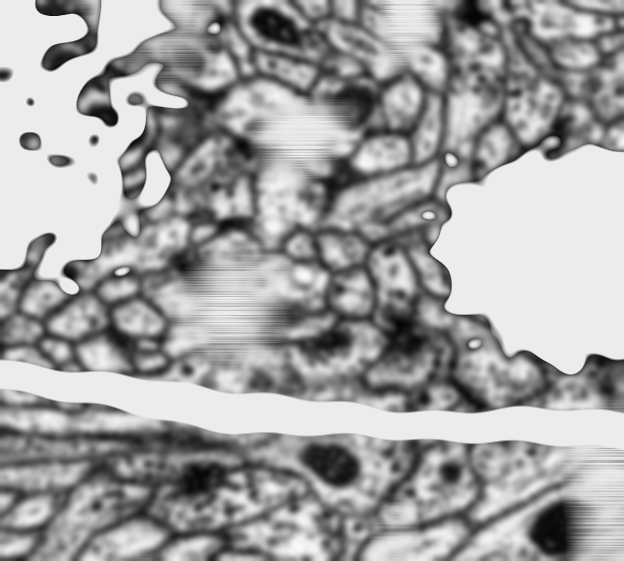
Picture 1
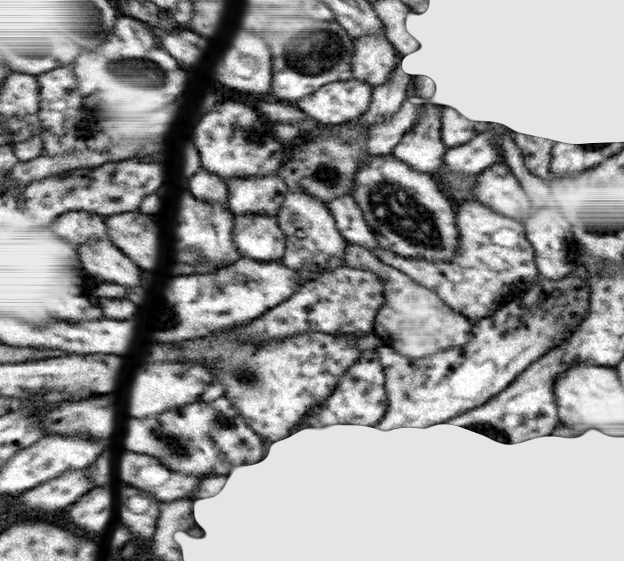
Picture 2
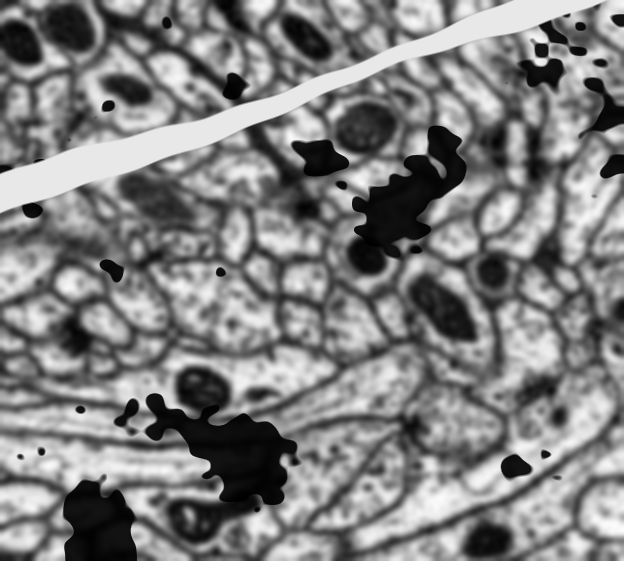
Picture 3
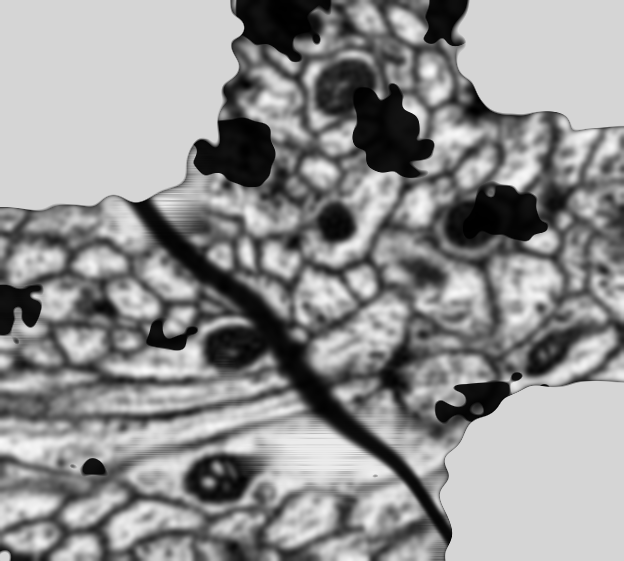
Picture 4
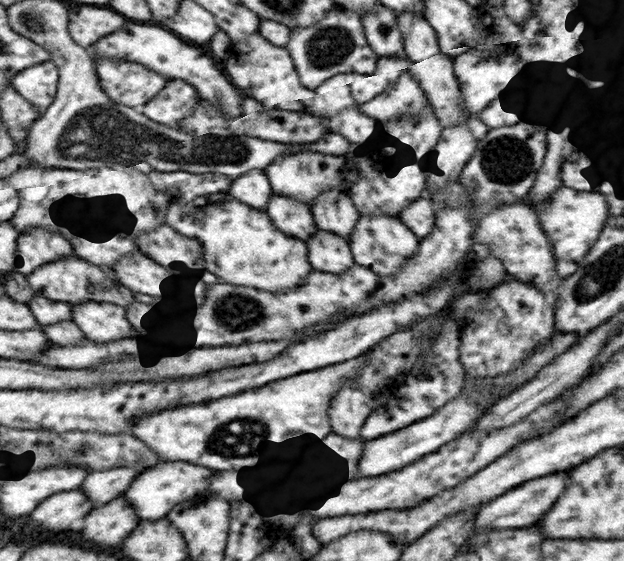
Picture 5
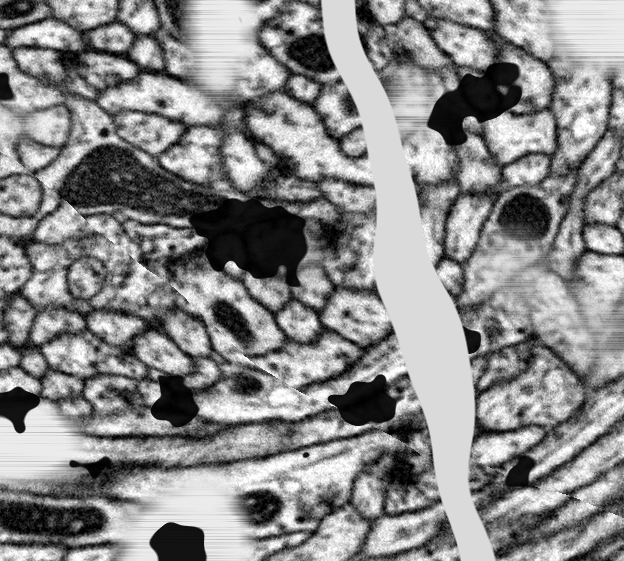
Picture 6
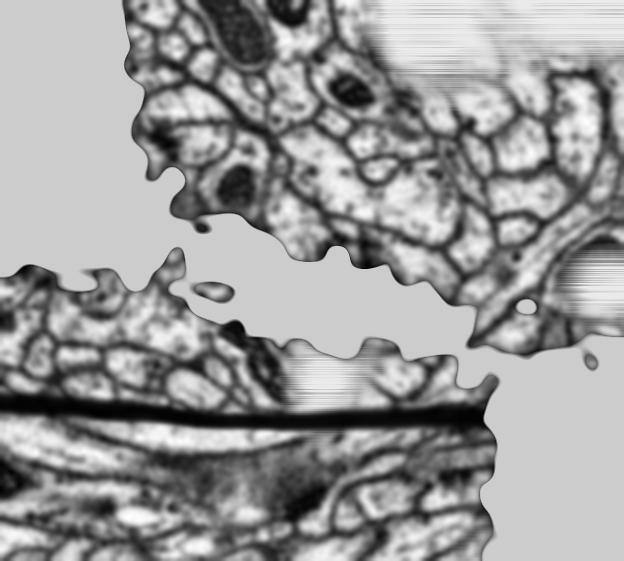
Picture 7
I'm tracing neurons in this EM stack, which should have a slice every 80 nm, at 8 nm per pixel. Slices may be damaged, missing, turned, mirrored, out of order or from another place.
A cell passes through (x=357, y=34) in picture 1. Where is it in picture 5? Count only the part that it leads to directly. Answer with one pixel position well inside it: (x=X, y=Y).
(x=382, y=28)

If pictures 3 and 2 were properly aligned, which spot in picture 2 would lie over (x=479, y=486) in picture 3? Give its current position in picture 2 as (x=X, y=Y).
(x=464, y=392)

